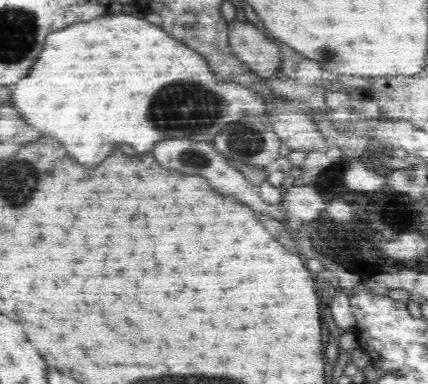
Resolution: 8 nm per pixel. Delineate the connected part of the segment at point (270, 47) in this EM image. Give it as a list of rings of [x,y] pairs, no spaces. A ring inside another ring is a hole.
[[[234,19],[227,25],[229,47],[236,58],[260,75],[273,77],[281,67],[281,51],[271,39],[252,23]]]

